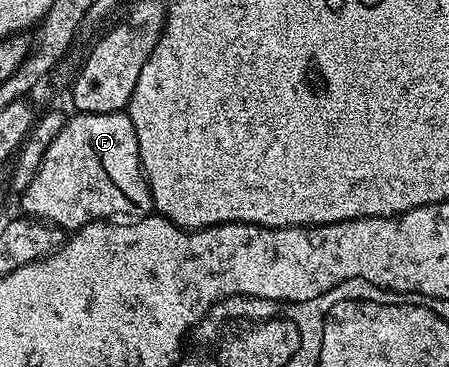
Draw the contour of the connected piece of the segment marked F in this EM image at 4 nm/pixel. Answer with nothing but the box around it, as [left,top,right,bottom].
[20,111,154,233]

